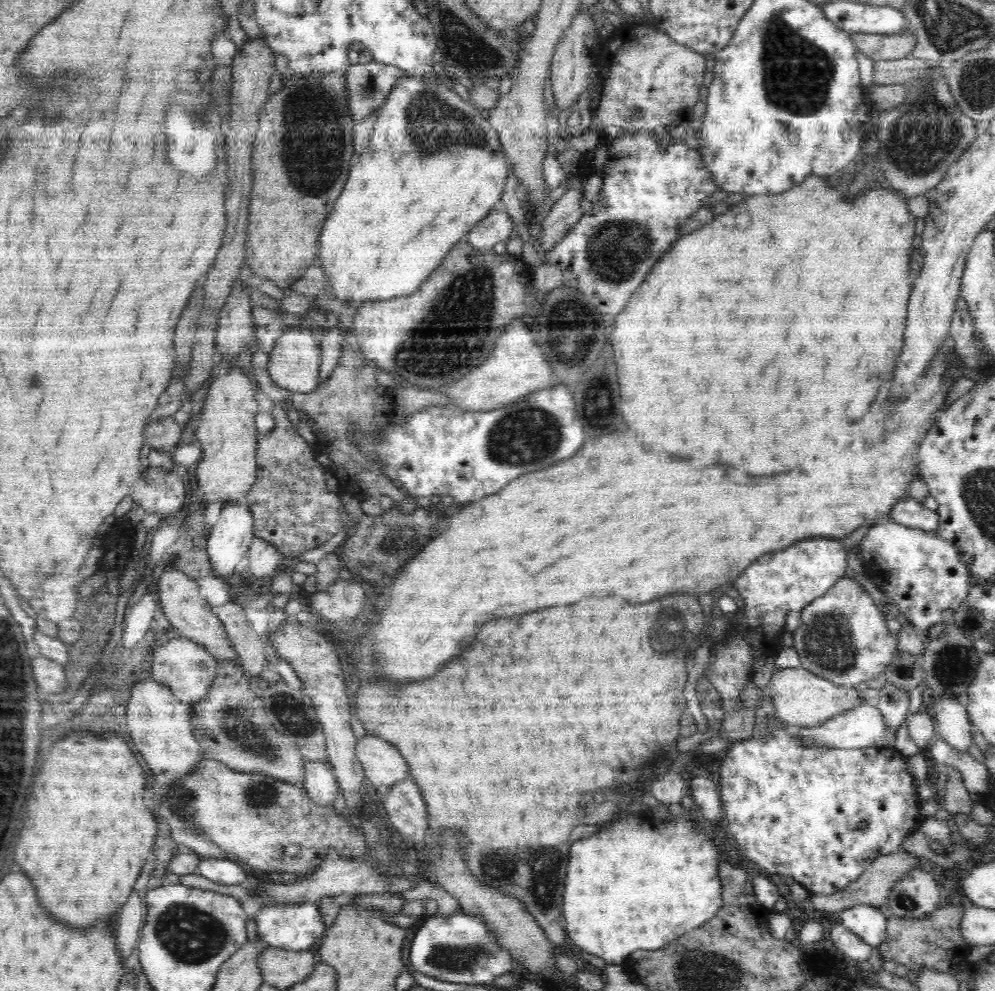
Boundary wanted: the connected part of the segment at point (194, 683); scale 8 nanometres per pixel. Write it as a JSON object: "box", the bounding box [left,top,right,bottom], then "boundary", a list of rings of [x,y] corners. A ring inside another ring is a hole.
{"box":[151,636,219,705],"boundary":[[[179,636],[170,639],[164,645],[155,647],[151,677],[172,689],[176,698],[188,705],[204,698],[211,687],[212,681],[216,678],[219,661],[200,643]]]}

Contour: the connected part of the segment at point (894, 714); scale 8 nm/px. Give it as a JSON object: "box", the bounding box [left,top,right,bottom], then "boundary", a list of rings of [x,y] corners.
{"box":[877,682,910,731],"boundary":[[[888,682],[879,690],[877,707],[884,715],[886,727],[892,731],[896,731],[899,726],[902,726],[910,715],[908,709],[910,708],[910,700],[907,694]]]}

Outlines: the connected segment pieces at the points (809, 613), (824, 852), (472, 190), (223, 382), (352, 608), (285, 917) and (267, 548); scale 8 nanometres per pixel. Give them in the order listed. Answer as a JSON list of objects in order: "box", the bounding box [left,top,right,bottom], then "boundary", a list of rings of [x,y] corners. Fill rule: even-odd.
[{"box":[788,576,897,687],"boundary":[[[842,576],[824,596],[815,598],[801,610],[800,626],[788,636],[788,644],[797,652],[800,667],[838,686],[855,687],[860,682],[878,678],[892,662],[897,639],[886,625],[886,614],[856,581]]]},{"box":[718,725,924,896],"boundary":[[[771,725],[768,731],[769,734],[766,734],[766,736],[757,735],[754,738],[751,737],[750,739],[730,743],[727,750],[728,755],[722,760],[722,765],[720,766],[720,785],[718,787],[719,797],[722,800],[721,807],[726,820],[728,820],[728,830],[735,837],[738,849],[743,852],[744,859],[754,862],[760,869],[763,868],[764,872],[792,877],[799,885],[807,888],[810,896],[814,894],[823,894],[824,896],[836,894],[836,892],[846,890],[846,887],[852,882],[863,876],[864,870],[876,858],[898,852],[898,848],[902,846],[906,836],[916,832],[921,827],[924,819],[922,817],[922,805],[924,802],[920,799],[916,785],[912,782],[906,758],[895,747],[836,749],[827,748],[826,746],[805,746],[799,740],[798,733],[796,733],[797,729],[794,727]],[[860,822],[864,822],[864,829],[857,829]]]},{"box":[317,73,510,304],"boundary":[[[406,73],[392,87],[385,103],[378,110],[368,146],[362,154],[355,157],[355,162],[349,169],[349,177],[342,189],[342,194],[338,196],[334,206],[332,206],[332,212],[324,220],[324,228],[320,232],[320,242],[318,242],[319,252],[317,256],[323,263],[325,273],[330,276],[330,292],[334,293],[342,303],[354,304],[359,302],[362,304],[368,301],[380,302],[396,297],[409,296],[419,290],[420,286],[443,262],[449,250],[463,237],[466,238],[468,232],[482,218],[491,213],[496,206],[496,202],[504,194],[504,185],[508,180],[510,168],[510,160],[503,151],[497,130],[472,103],[462,99],[462,96],[456,93],[451,85],[447,83],[436,83],[436,81],[412,77],[410,73]]]},{"box":[196,367,259,507],"boundary":[[[238,367],[230,368],[226,374],[221,373],[211,379],[205,404],[200,412],[200,423],[196,429],[196,436],[203,448],[202,458],[198,461],[196,468],[196,482],[200,492],[204,493],[202,502],[209,507],[222,507],[228,502],[240,502],[246,498],[252,484],[256,480],[256,442],[259,439],[259,432],[256,428],[255,416],[258,412],[256,403],[256,383]]]},{"box":[308,578,366,627],"boundary":[[[338,578],[328,588],[317,589],[311,594],[308,609],[339,627],[347,619],[360,614],[366,598],[364,589],[358,579]]]},{"box":[253,901,327,951],"boundary":[[[312,901],[295,905],[274,903],[273,905],[261,907],[253,914],[253,917],[259,940],[272,948],[294,951],[314,949],[321,942],[322,934],[327,931],[324,921],[321,919],[317,902]]]},{"box":[246,538,285,583],"boundary":[[[256,538],[248,548],[247,556],[248,568],[246,572],[265,583],[273,576],[278,565],[285,562],[274,545]]]}]

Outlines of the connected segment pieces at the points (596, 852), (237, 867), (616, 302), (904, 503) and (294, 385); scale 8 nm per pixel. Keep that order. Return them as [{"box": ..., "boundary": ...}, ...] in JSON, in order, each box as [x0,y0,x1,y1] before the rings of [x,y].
[{"box":[562,814,722,964],"boundary":[[[640,814],[608,824],[592,838],[582,838],[570,848],[563,892],[562,921],[565,933],[578,949],[598,956],[606,964],[622,964],[636,950],[658,950],[716,916],[722,906],[718,877],[720,843],[699,830],[686,815],[664,821]]]},{"box":[196,858,246,885],"boundary":[[[202,858],[196,874],[221,884],[246,885],[246,870],[237,861],[230,859]]]},{"box":[545,130,718,314],"boundary":[[[653,130],[645,134],[628,136],[628,138],[623,131],[615,139],[602,137],[601,134],[598,136],[601,141],[591,150],[592,164],[586,154],[586,158],[582,163],[578,162],[577,170],[574,171],[578,177],[598,175],[602,178],[602,189],[591,202],[592,214],[582,215],[564,238],[552,248],[552,252],[545,253],[545,256],[547,265],[571,270],[576,275],[579,293],[584,294],[584,298],[588,298],[588,302],[594,304],[598,312],[620,314],[636,290],[640,289],[648,274],[651,274],[655,264],[678,240],[678,234],[682,232],[680,228],[684,226],[684,222],[700,206],[707,206],[708,198],[718,190],[718,183],[708,171],[708,167],[704,165],[698,147],[689,148],[680,138],[673,141],[666,149],[659,151]]]},{"box":[887,499,939,530],"boundary":[[[900,499],[887,514],[890,521],[914,530],[935,530],[939,516],[934,510],[926,509],[915,499]]]},{"box":[266,326,322,393],"boundary":[[[305,326],[292,327],[276,340],[269,353],[266,370],[278,386],[296,393],[310,393],[318,386],[322,349],[318,340],[315,339],[316,333],[315,328],[309,330]]]}]

